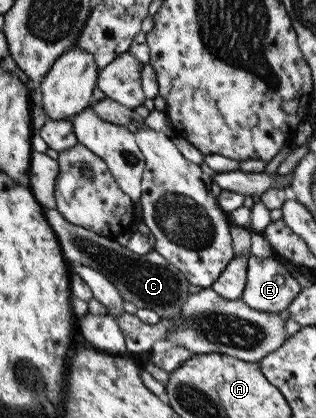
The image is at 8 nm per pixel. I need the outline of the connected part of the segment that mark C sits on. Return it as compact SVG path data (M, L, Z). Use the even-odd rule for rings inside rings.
M56 208L45 209L45 216L69 262L78 262L99 271L119 289L125 301L134 303L140 309L155 311L162 319L176 318L181 313L183 283L180 270L153 265L144 255L136 255L115 240L66 221Z

